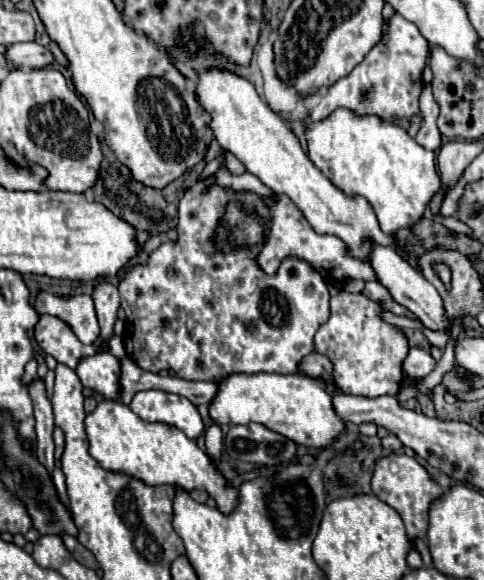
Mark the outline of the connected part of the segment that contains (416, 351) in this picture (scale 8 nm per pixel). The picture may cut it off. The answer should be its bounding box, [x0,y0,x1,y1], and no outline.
[402,348,436,378]

